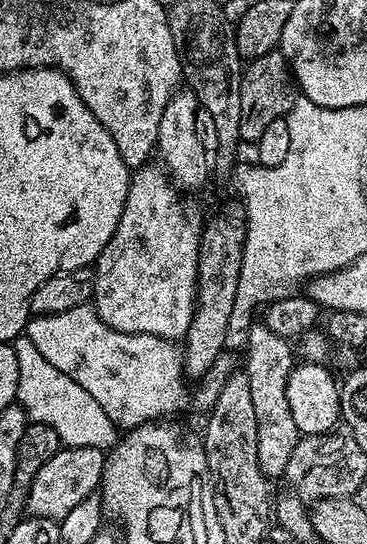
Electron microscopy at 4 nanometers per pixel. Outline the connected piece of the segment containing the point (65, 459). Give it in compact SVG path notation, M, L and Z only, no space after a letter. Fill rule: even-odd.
M61 447L60 452L54 454L54 458L50 458L50 462L38 470L38 474L34 474L34 482L30 482L28 491L27 515L57 522L66 518L66 514L70 514L70 510L74 510L82 498L90 498L99 489L105 459L106 452L102 448Z

